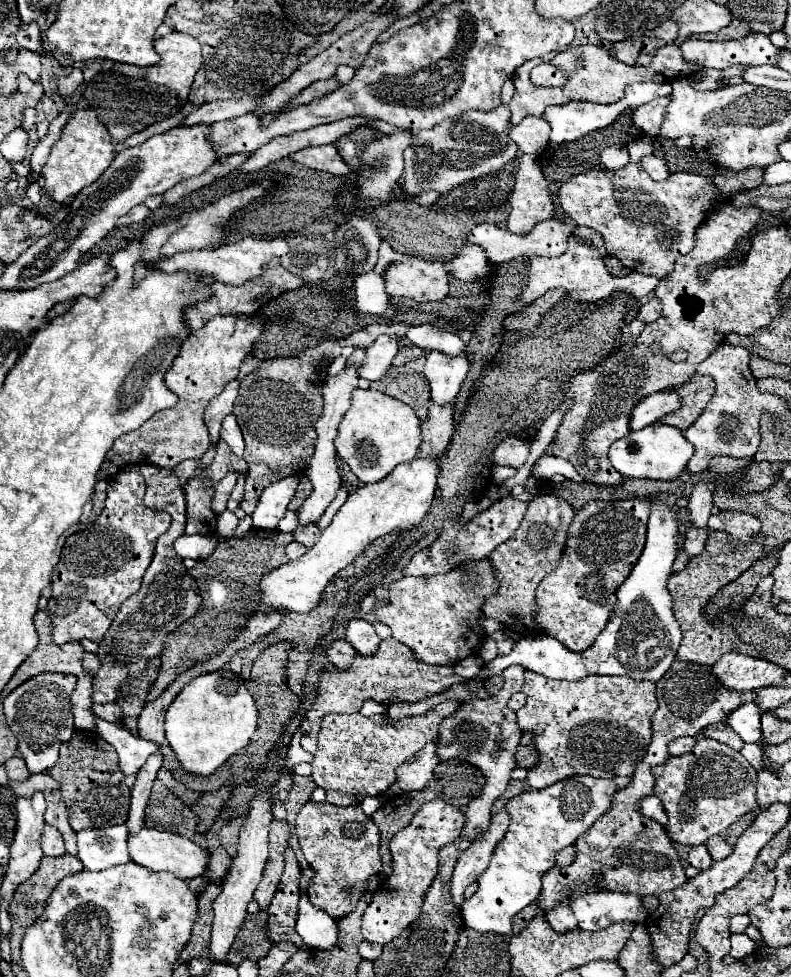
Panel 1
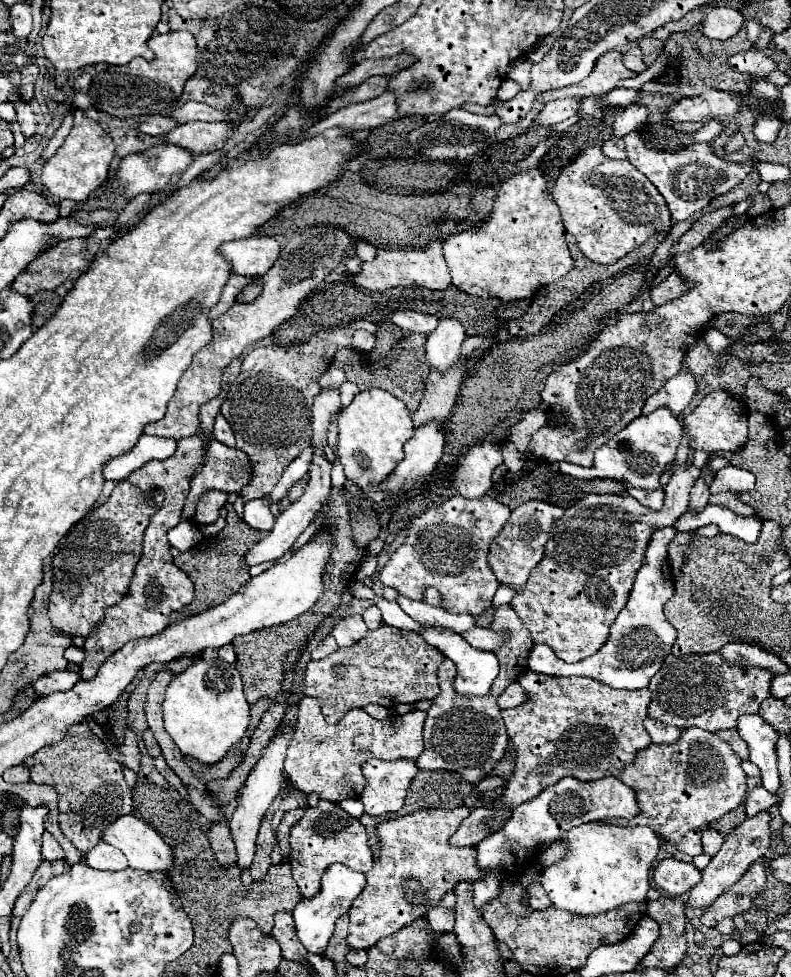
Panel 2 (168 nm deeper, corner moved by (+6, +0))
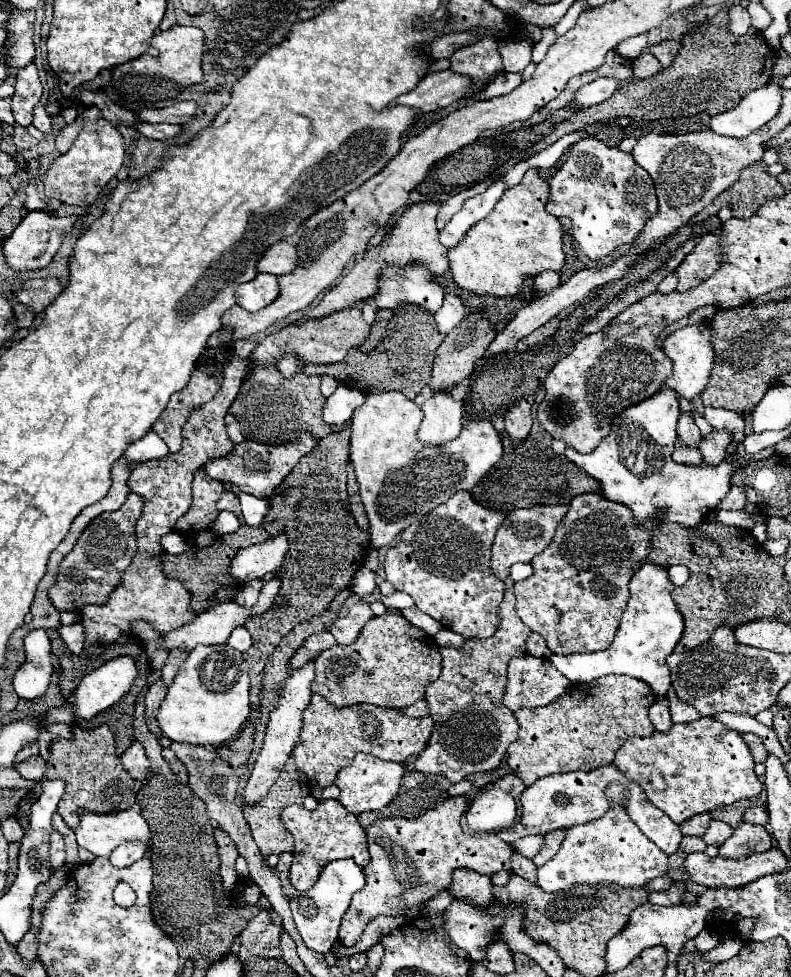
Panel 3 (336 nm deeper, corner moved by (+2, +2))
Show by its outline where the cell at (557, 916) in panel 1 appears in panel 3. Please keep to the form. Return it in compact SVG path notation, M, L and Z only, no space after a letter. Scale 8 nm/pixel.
M520 853L512 855L512 871L516 875L522 875L524 879L528 879L530 883L538 883L538 879L536 879L536 865L532 863L532 859L526 859Z

